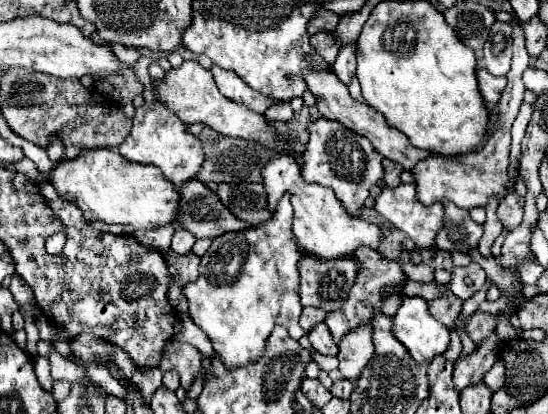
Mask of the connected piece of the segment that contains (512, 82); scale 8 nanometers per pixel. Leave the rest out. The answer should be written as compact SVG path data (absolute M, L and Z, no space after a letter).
M513 16L511 20L511 28L513 28L513 64L511 70L507 74L507 86L501 94L499 100L499 128L485 140L481 150L475 152L467 152L467 154L455 154L455 156L441 156L441 154L433 154L425 160L421 160L415 168L415 184L417 184L417 198L419 202L423 202L425 206L431 206L435 202L453 202L463 210L471 210L477 206L487 206L491 198L497 198L499 202L505 200L505 194L509 194L509 146L511 146L511 124L519 112L519 106L523 102L523 94L525 94L525 86L521 82L521 74L529 68L529 54L525 48L525 36L523 36L523 26L521 20L517 20Z

